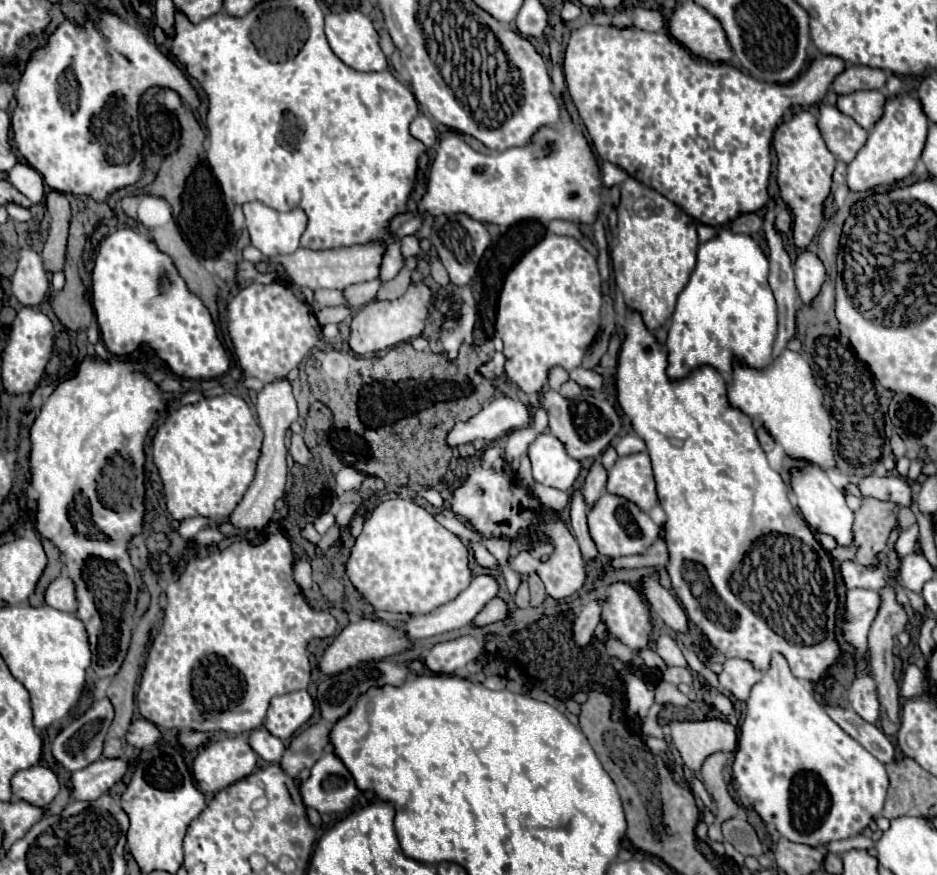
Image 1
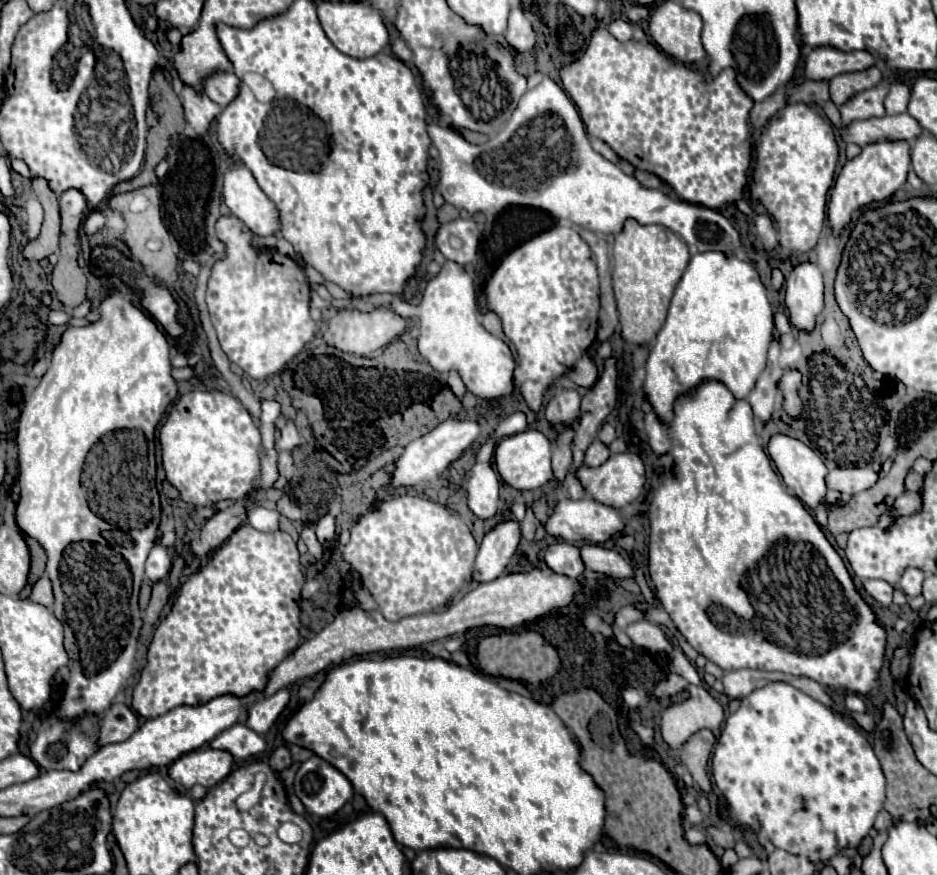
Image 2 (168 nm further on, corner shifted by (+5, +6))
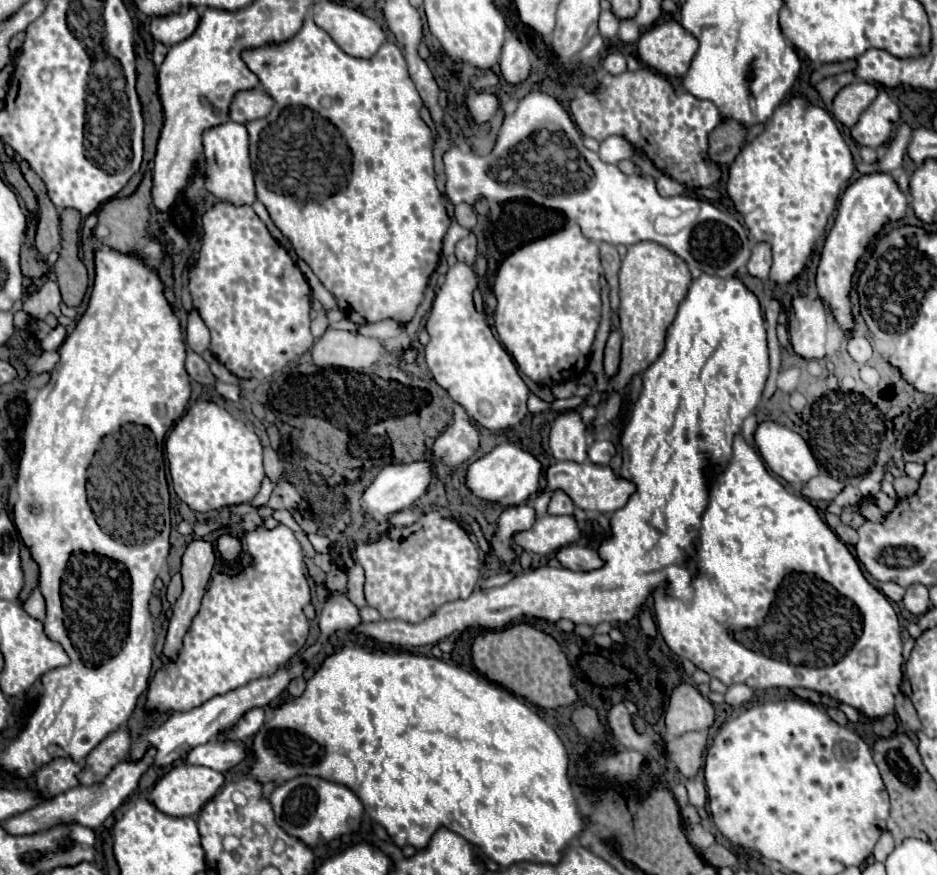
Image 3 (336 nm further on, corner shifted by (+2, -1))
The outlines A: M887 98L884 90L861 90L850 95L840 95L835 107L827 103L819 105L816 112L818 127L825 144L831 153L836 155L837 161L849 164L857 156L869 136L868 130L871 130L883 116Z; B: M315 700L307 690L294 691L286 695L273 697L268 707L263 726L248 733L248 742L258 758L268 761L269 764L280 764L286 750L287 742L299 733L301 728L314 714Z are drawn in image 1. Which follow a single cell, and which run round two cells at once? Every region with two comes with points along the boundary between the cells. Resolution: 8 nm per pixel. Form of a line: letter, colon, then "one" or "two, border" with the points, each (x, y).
A: two, border (835, 106), (844, 114), (854, 118), (867, 130)
B: two, border (264, 725), (271, 734), (276, 735), (286, 743)

